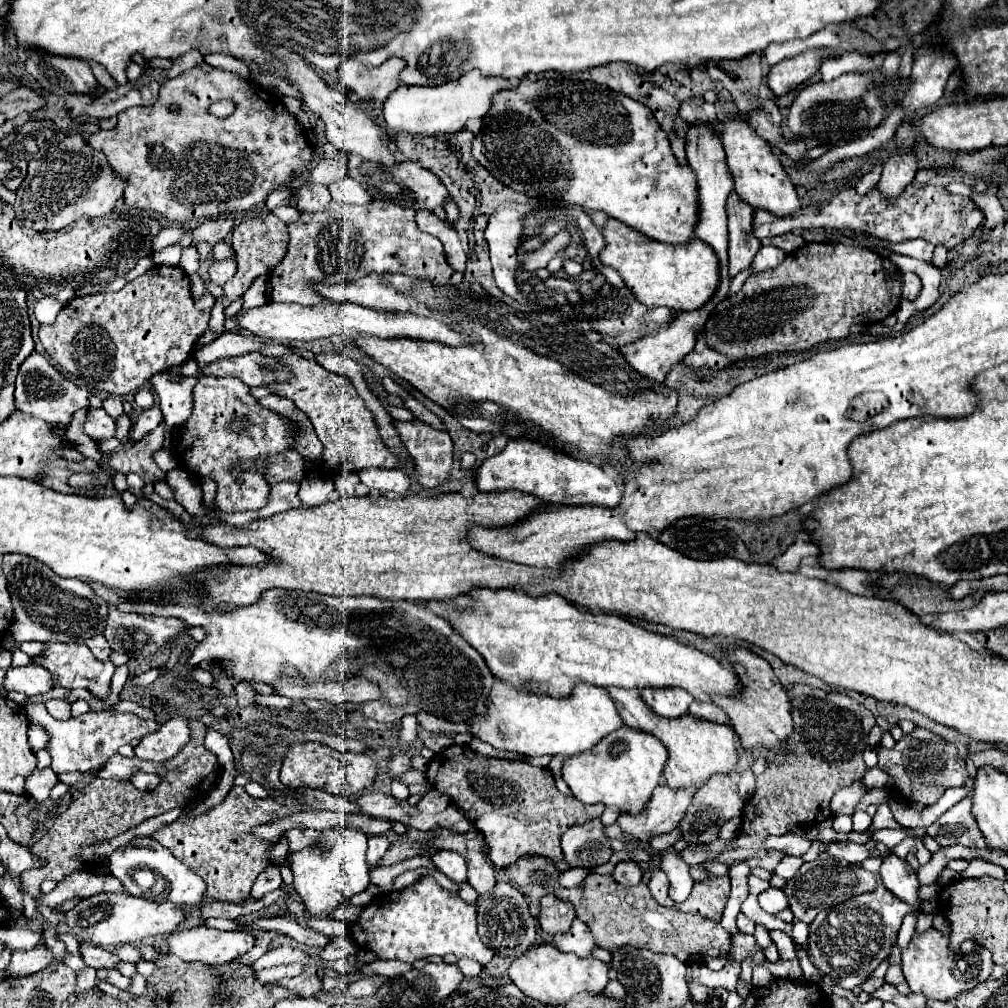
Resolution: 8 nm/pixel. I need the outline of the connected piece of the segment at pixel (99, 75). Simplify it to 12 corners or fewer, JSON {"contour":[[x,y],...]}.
{"contour":[[88,60],[96,80],[104,88],[116,88],[106,68],[94,60]]}

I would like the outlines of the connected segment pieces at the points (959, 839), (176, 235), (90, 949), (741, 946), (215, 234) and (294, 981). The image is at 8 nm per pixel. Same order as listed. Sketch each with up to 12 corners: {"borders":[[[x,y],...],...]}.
{"borders":[[[964,798],[926,828],[938,844],[986,846]],[[164,228],[154,238],[154,250],[176,244],[188,230]],[[86,942],[80,956],[92,968],[114,968],[118,956]],[[734,934],[730,956],[742,962],[756,940],[748,934]],[[230,218],[204,220],[192,230],[192,244],[216,244],[226,238]],[[316,974],[282,978],[288,990],[302,996],[322,992],[322,980]]]}

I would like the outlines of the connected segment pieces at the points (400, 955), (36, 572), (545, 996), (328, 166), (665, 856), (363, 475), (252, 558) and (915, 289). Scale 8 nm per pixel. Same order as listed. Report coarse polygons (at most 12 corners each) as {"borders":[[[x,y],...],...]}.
{"borders":[[[430,876],[376,894],[348,938],[382,960],[494,952]],[[4,556],[16,644],[84,642],[108,604],[76,578]],[[540,944],[516,958],[510,980],[530,998],[564,1006],[600,994],[608,964]],[[336,150],[312,166],[308,182],[328,186],[348,168],[348,154]],[[674,846],[662,850],[660,870],[670,878],[670,898],[684,902],[694,878]],[[366,468],[360,482],[382,496],[400,498],[410,488],[402,470]],[[254,546],[240,548],[240,564],[264,564],[270,560]],[[904,274],[906,300],[914,300],[922,290],[916,274]]]}

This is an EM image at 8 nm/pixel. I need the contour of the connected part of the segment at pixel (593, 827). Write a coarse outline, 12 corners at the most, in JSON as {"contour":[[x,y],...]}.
{"contour":[[600,818],[562,836],[570,866],[596,868],[612,846]]}

